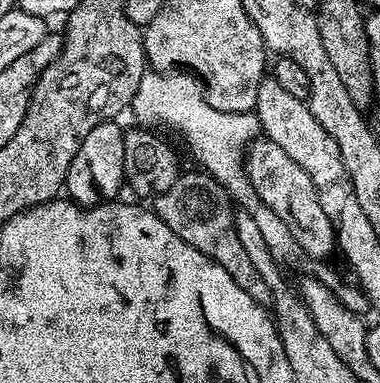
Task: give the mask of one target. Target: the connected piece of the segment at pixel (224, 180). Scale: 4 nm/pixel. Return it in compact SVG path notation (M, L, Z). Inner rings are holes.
M147 69L140 77L140 85L134 94L132 112L139 124L154 125L159 119L167 123L174 131L182 134L184 142L190 146L194 159L205 174L214 178L223 191L239 208L247 210L256 221L261 236L268 243L268 248L279 261L285 260L285 255L295 254L296 244L292 233L288 233L288 225L260 201L258 194L246 176L244 166L244 152L251 139L259 134L258 116L245 111L244 113L220 113L220 109L212 109L208 101L204 101L200 84L194 80L193 75L185 73L167 73Z

